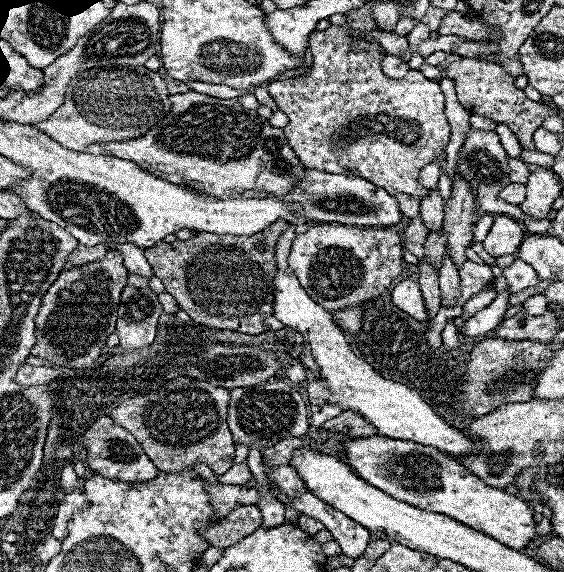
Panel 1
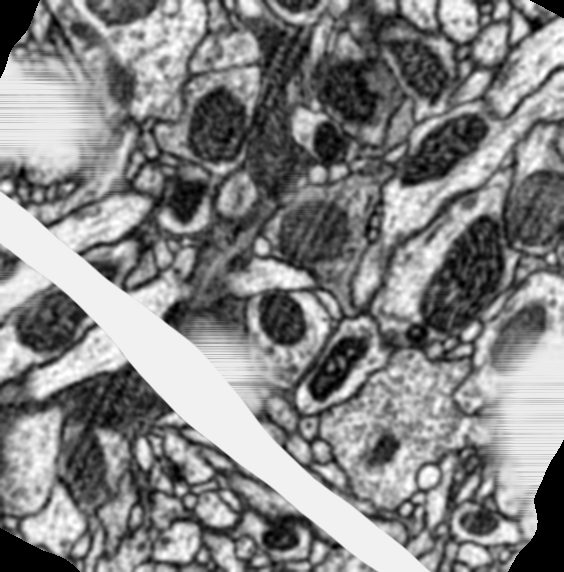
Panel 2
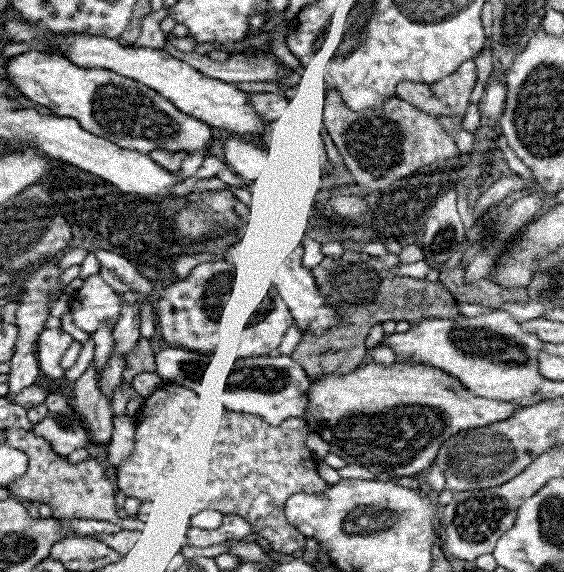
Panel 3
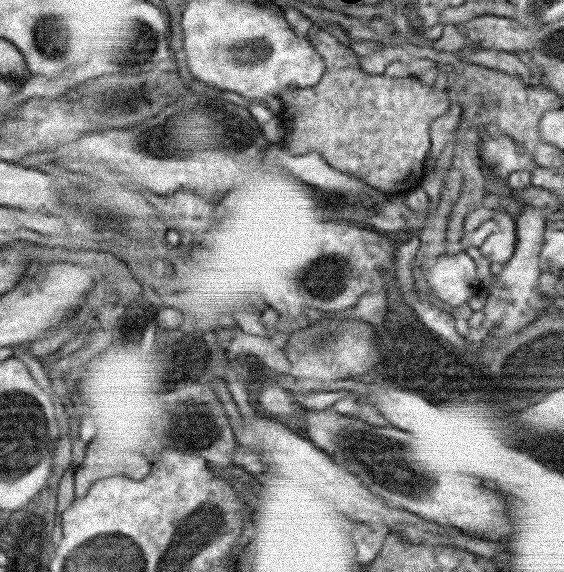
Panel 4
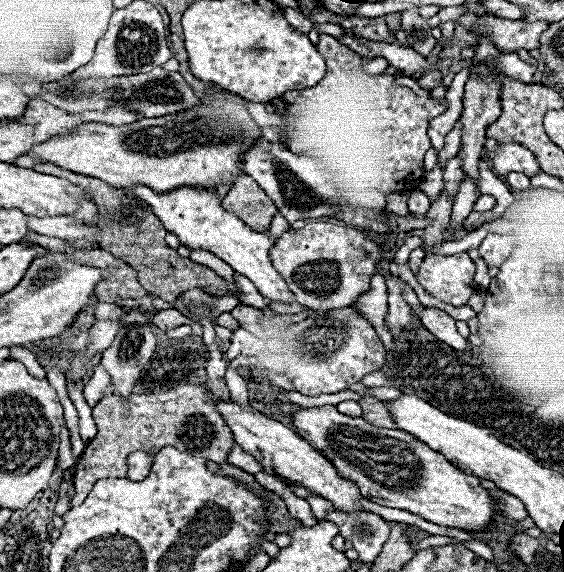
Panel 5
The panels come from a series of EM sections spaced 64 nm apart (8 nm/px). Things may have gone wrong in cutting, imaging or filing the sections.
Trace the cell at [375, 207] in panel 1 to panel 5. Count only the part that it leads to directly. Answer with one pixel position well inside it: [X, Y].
[301, 189]

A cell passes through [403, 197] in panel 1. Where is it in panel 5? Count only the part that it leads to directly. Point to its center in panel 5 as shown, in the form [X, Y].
[419, 203]

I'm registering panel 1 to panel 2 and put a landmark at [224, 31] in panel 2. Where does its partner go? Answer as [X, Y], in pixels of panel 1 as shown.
[99, 460]

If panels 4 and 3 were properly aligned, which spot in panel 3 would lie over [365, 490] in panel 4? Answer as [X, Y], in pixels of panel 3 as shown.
[156, 84]

